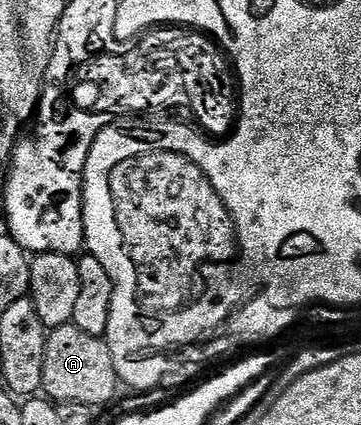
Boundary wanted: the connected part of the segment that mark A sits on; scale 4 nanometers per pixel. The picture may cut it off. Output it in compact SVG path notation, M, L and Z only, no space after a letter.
M72 324L68 326L54 326L48 331L47 360L43 372L45 381L43 390L54 403L78 402L79 404L91 404L98 408L104 407L104 402L109 402L117 394L119 387L119 366L116 366L115 356L109 350L108 341L87 336L87 332L80 330Z

